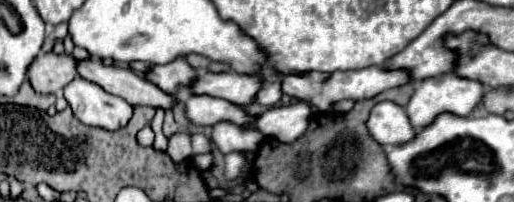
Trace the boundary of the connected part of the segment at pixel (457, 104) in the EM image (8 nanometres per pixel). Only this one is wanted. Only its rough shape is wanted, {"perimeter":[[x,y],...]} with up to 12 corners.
{"perimeter":[[456,73],[424,79],[406,105],[416,129],[444,111],[468,117],[484,97]]}

